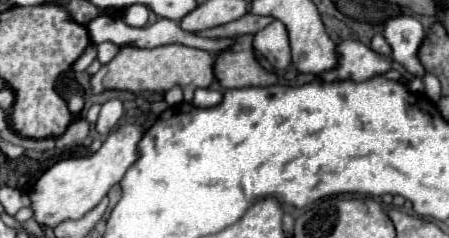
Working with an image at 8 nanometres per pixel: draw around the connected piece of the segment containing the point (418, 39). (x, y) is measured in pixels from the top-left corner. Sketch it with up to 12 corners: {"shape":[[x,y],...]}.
{"shape":[[412,16],[390,18],[384,36],[392,58],[412,76],[426,74],[418,50],[426,36]]}

